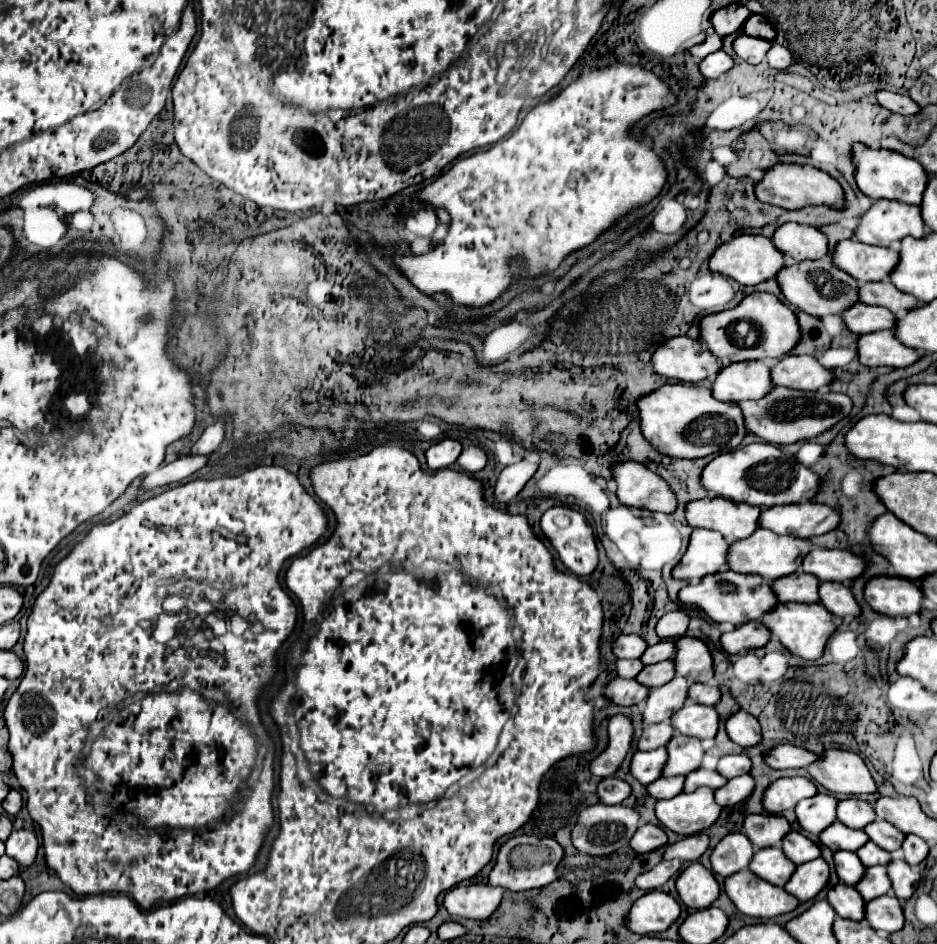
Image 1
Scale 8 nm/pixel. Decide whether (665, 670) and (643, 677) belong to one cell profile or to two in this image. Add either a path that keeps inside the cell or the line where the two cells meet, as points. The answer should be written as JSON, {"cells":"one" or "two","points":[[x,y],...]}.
{"cells":"one","points":[[654,678]]}

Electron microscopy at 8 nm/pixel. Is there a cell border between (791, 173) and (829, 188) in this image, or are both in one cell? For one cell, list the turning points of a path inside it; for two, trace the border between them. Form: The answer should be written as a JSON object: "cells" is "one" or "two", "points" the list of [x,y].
{"cells":"one","points":[[810,180]]}

